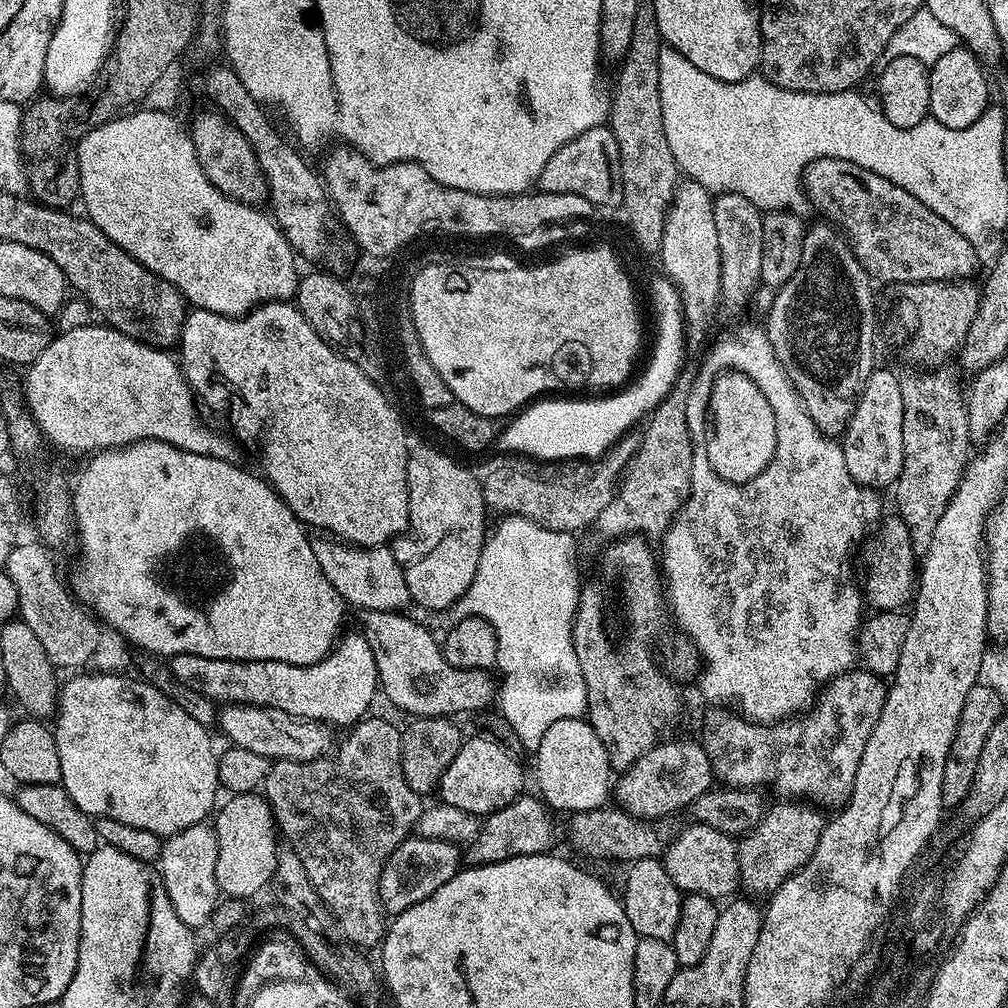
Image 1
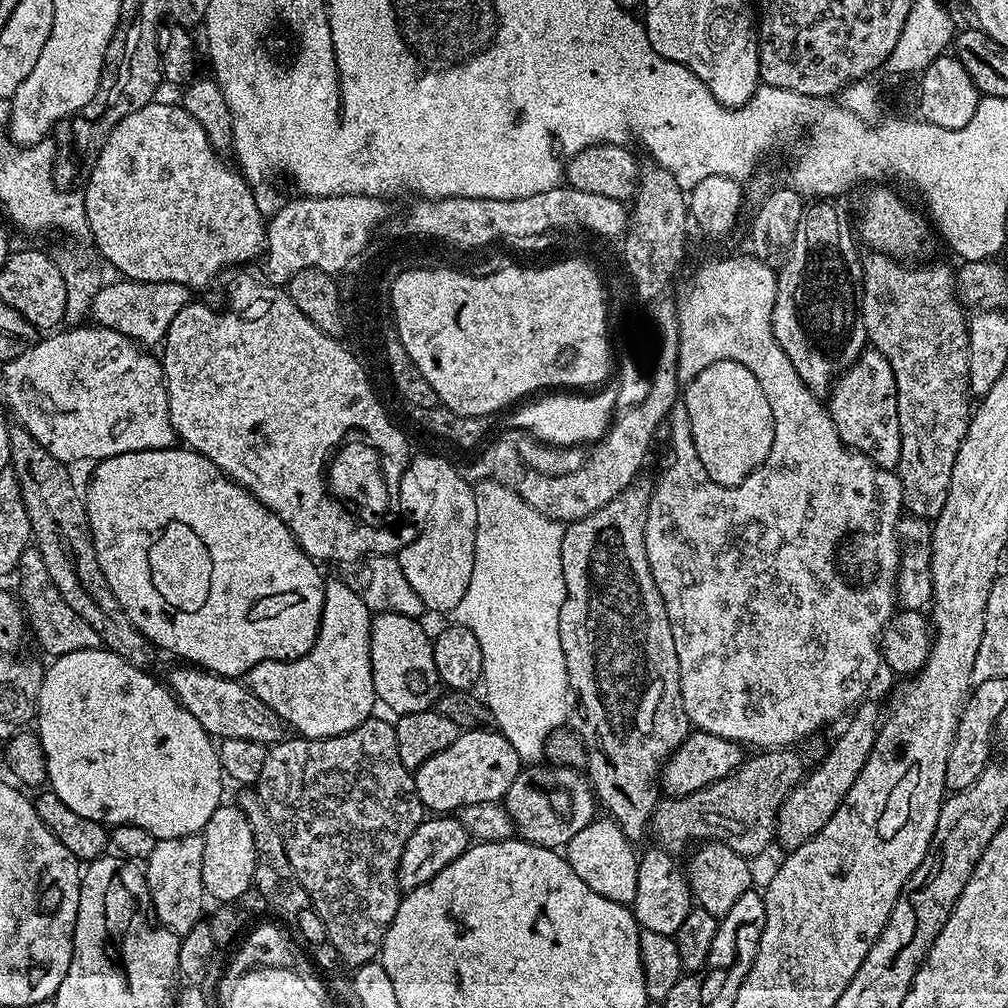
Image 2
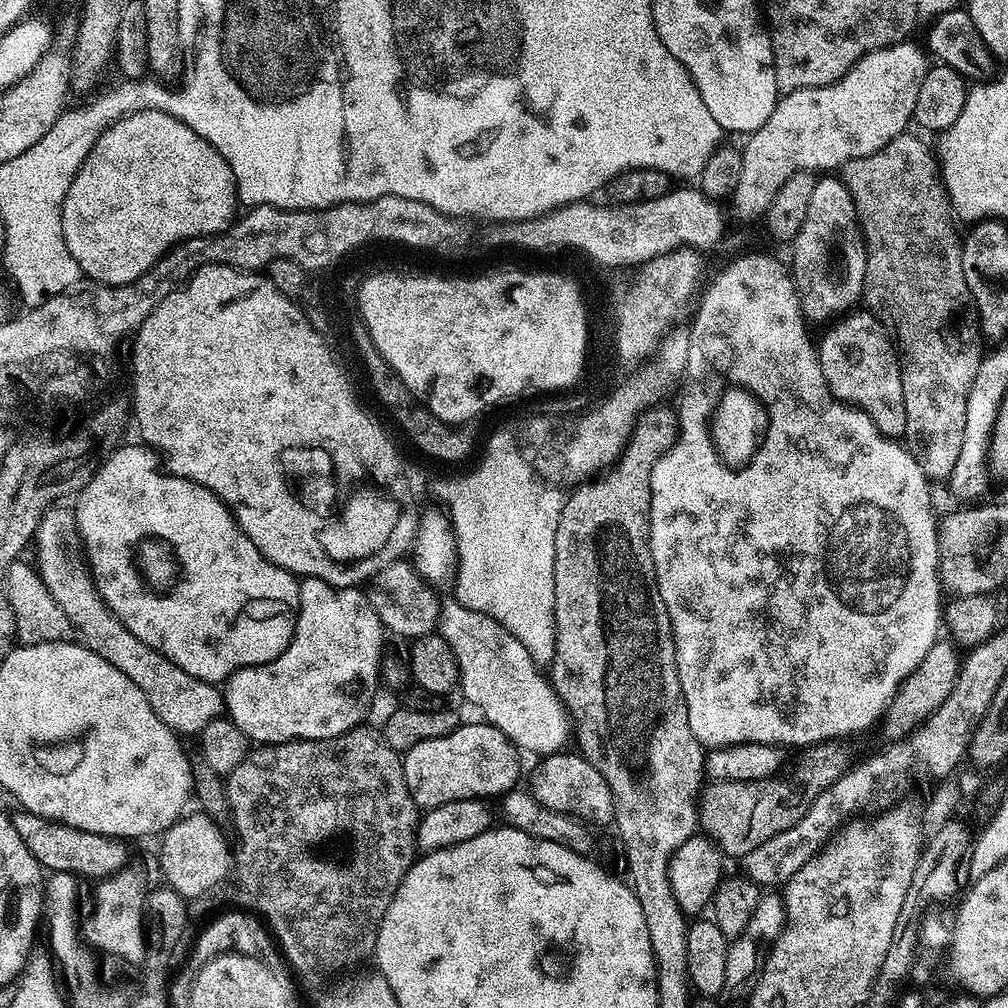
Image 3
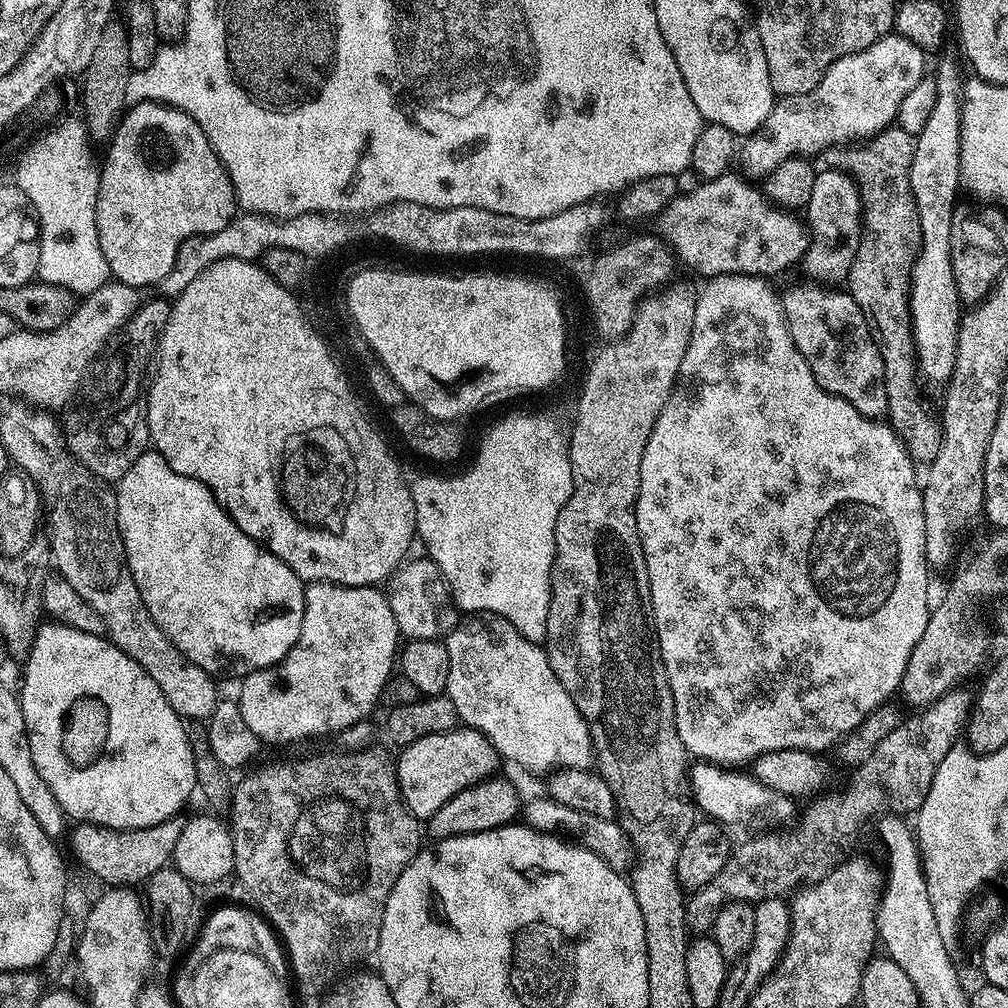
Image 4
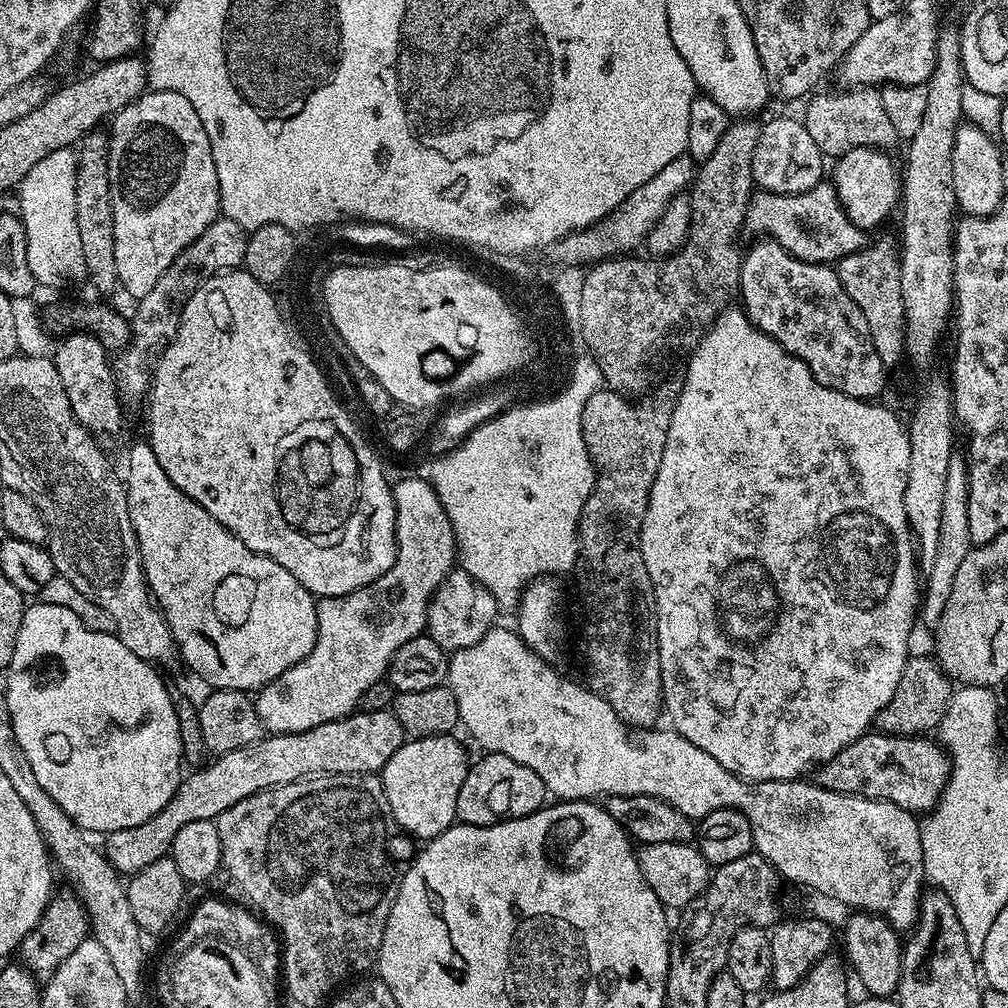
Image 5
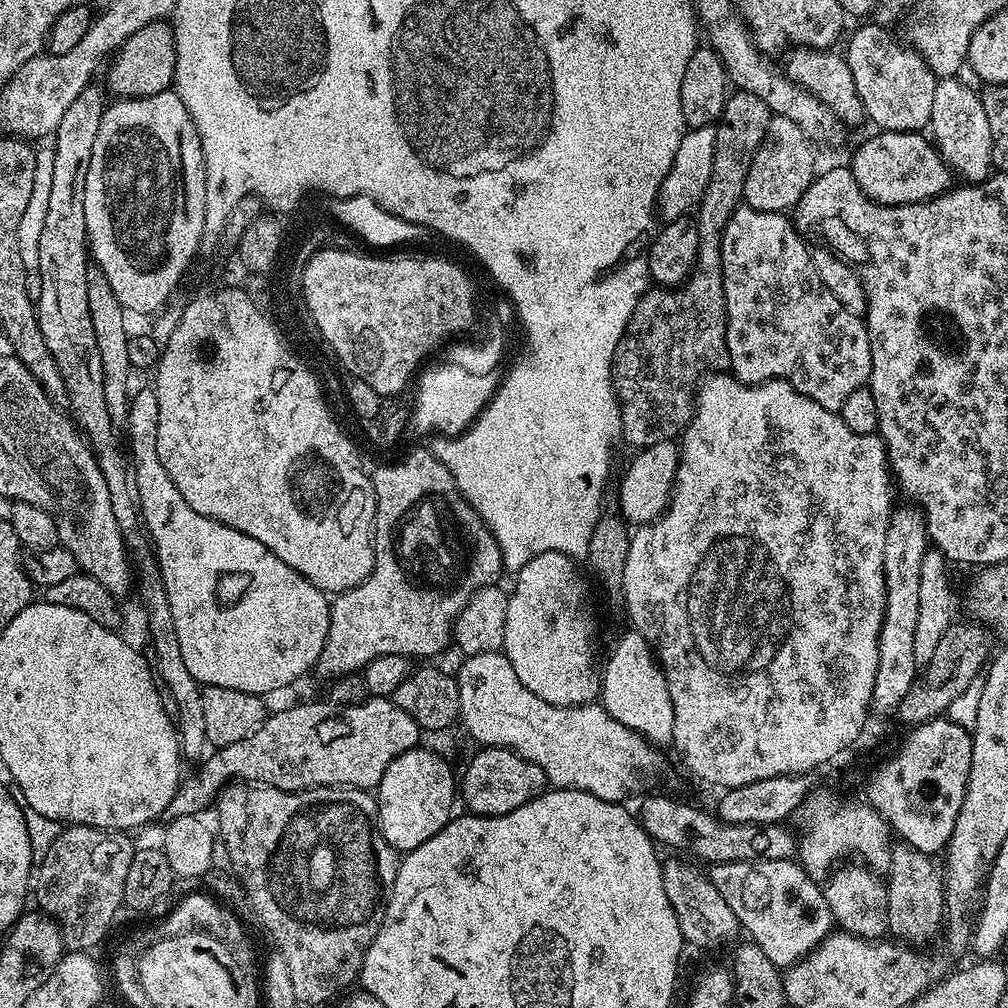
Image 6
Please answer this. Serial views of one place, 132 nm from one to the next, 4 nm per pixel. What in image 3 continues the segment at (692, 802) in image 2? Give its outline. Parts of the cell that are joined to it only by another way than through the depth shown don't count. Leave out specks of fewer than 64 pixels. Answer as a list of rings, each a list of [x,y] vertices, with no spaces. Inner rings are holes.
[[[823,740],[821,744],[801,747],[796,761],[787,765],[789,768],[785,776],[775,774],[754,782],[717,780],[709,783],[698,796],[699,831],[725,857],[742,858],[750,854],[754,846],[762,846],[762,842],[774,838],[774,834],[790,830],[790,826],[806,814],[816,795],[830,787],[846,771],[849,760],[842,745],[835,740]]]

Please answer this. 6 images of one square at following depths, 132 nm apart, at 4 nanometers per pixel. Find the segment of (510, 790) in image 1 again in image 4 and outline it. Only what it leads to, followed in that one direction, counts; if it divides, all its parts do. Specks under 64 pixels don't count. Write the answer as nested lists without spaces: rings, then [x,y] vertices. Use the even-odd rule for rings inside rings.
[[[457,726],[451,732],[430,734],[426,738],[418,738],[418,742],[403,745],[400,757],[395,757],[396,781],[400,787],[400,799],[403,800],[408,811],[421,822],[428,821],[431,816],[438,814],[454,794],[474,786],[479,780],[486,780],[497,771],[502,764],[502,757],[494,745],[478,730],[467,726]]]

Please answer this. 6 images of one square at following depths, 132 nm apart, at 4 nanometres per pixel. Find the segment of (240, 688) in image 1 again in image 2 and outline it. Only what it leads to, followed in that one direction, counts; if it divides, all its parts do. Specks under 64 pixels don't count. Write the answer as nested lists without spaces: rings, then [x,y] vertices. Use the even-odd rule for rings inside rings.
[[[347,579],[331,580],[324,585],[324,613],[320,619],[320,633],[314,646],[297,660],[267,660],[254,666],[246,673],[247,687],[259,700],[266,702],[274,714],[284,721],[293,733],[309,740],[321,740],[327,736],[340,736],[358,727],[363,720],[373,715],[372,707],[377,707],[374,678],[370,666],[370,630],[373,613],[368,611],[366,602],[358,598]]]

